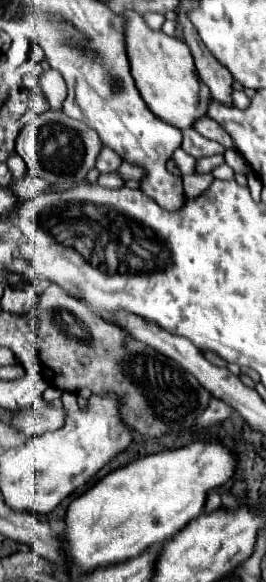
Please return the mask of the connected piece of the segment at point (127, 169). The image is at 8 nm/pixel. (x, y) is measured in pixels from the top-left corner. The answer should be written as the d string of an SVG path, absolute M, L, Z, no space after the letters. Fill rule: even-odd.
M123 162L117 172L119 172L125 180L141 180L141 178L145 178L145 170L143 170L141 166L129 164L129 162Z

